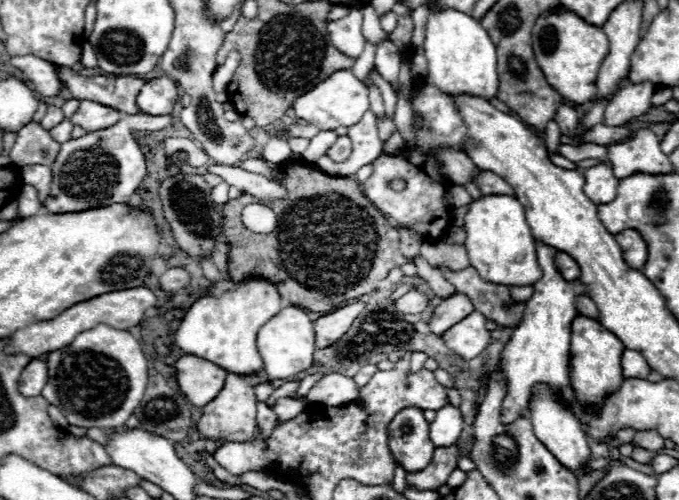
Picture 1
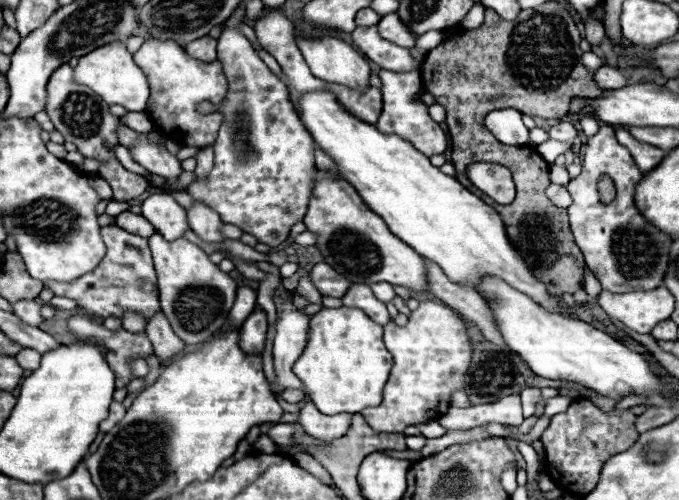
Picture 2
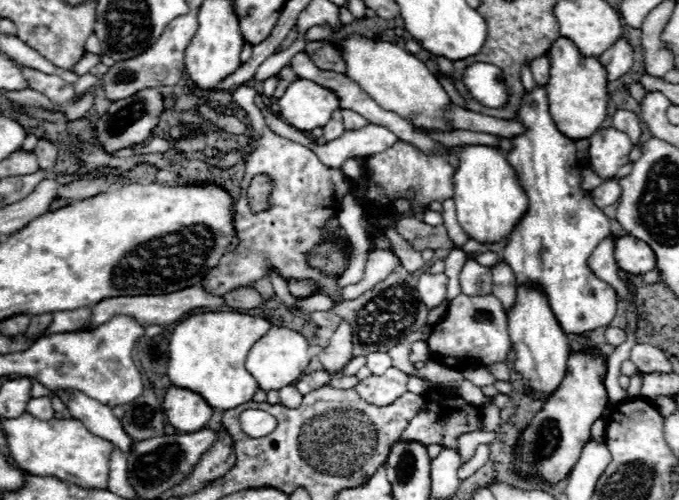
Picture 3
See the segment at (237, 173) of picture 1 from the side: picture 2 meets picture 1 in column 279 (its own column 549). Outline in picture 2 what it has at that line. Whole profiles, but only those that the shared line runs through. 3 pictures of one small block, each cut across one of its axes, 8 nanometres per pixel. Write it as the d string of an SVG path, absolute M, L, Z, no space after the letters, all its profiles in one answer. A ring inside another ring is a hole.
M550 184L546 188L546 196L552 200L552 204L560 206L560 208L568 208L572 204L572 198L566 190L566 186L558 186L558 184Z

